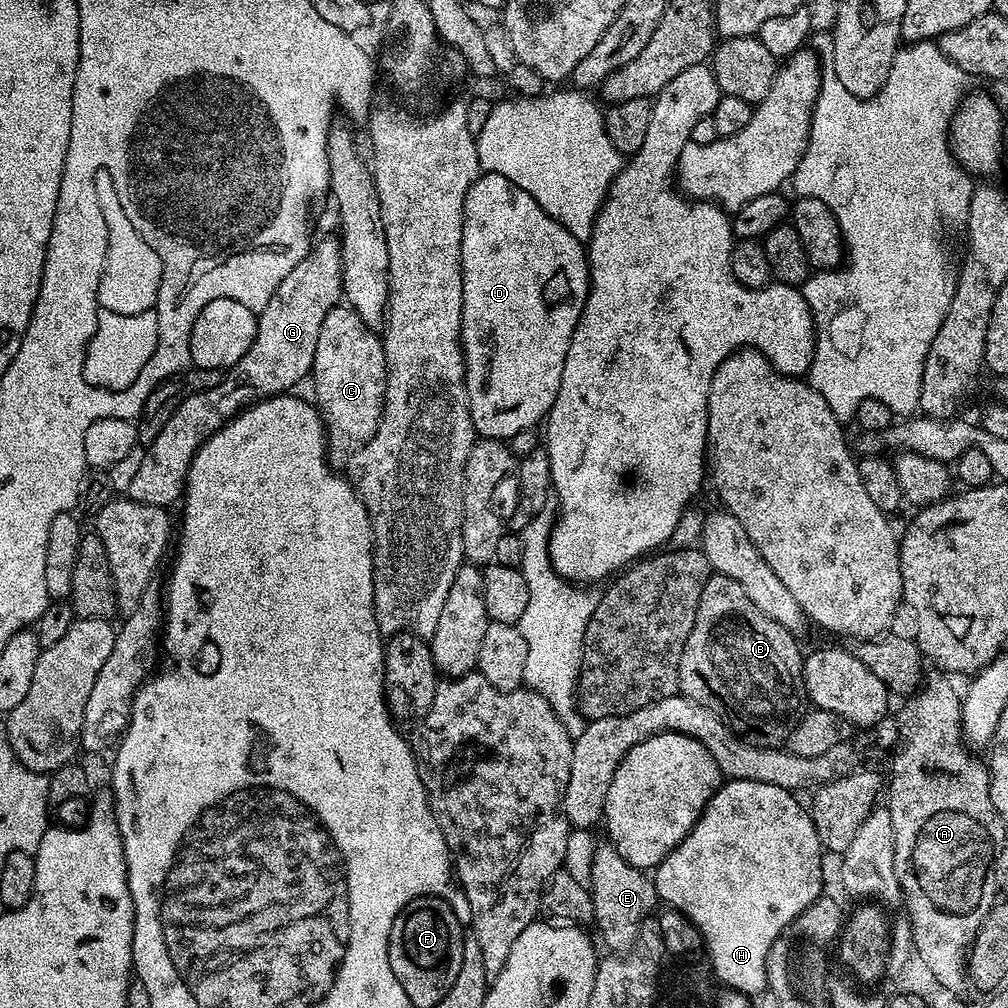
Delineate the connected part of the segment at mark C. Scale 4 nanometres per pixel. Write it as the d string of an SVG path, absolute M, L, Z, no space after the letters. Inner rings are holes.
M351 306L332 308L322 321L322 330L318 334L310 385L316 391L314 403L324 420L328 455L333 461L351 461L356 451L374 438L384 416L387 377L384 342L377 329L366 326Z

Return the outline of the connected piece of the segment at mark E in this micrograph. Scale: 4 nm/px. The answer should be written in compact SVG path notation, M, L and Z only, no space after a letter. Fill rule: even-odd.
M600 842L596 845L594 866L590 891L596 918L595 927L600 927L600 936L604 944L616 954L623 954L633 948L644 921L653 915L652 907L658 904L655 883L647 871L633 866L618 854L618 850L610 842Z

